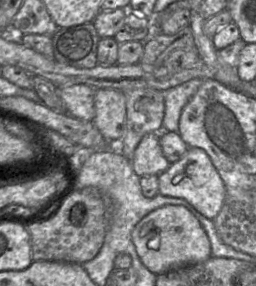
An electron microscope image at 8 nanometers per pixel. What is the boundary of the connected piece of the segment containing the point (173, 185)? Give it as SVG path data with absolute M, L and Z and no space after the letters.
M191 147L178 161L158 175L159 194L182 198L190 203L201 215L213 220L220 212L226 197L226 187L209 155L201 148Z

